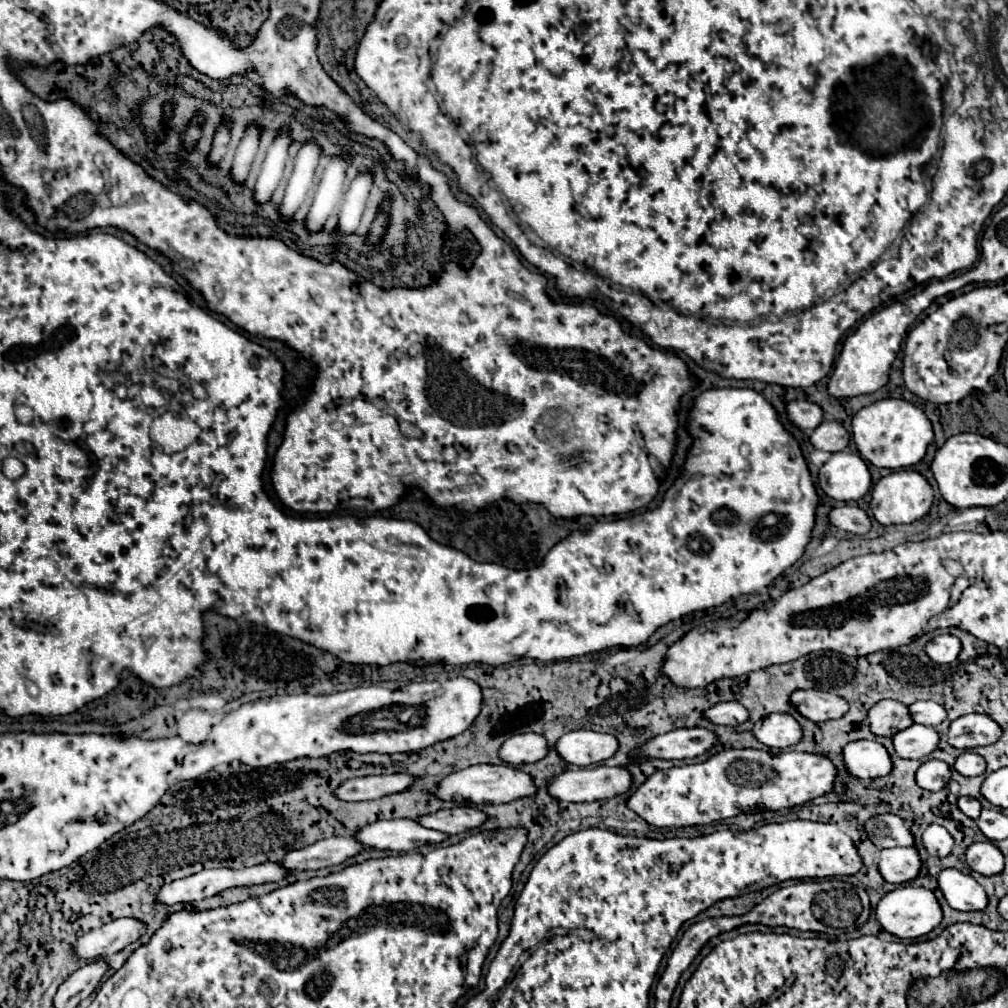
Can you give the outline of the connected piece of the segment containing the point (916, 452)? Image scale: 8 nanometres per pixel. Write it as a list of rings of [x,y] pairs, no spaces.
[[[885,398],[861,408],[853,416],[851,428],[853,428],[853,442],[861,458],[877,468],[895,470],[915,466],[925,456],[927,446],[933,440],[933,426],[929,418],[923,414],[923,410],[897,398]]]

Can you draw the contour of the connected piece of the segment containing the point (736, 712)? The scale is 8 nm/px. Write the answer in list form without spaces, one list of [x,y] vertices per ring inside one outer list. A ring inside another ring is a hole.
[[[719,702],[719,704],[711,706],[709,710],[705,710],[705,716],[713,724],[737,726],[737,724],[745,722],[749,714],[747,714],[747,710],[739,702]]]

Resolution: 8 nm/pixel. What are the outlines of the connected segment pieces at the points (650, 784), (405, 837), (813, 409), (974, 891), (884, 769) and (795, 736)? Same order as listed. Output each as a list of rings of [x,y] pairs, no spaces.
[[[723,750],[711,756],[705,762],[687,764],[679,768],[669,768],[651,774],[639,790],[631,798],[625,800],[627,808],[639,814],[647,824],[657,828],[671,828],[671,826],[695,826],[695,824],[711,824],[715,820],[733,818],[745,812],[763,812],[763,810],[781,810],[789,806],[805,804],[817,796],[823,796],[833,790],[833,778],[837,768],[825,756],[807,754],[807,752],[781,752],[771,754],[767,750]]]
[[[397,818],[377,820],[369,826],[363,826],[355,832],[355,840],[367,848],[407,852],[423,844],[439,844],[445,840],[445,834],[437,830],[427,830],[411,818]]]
[[[807,400],[789,402],[785,412],[787,412],[787,420],[801,430],[813,430],[823,420],[823,410],[817,404],[807,402]]]
[[[945,868],[941,870],[937,882],[947,904],[955,910],[969,912],[969,910],[983,910],[987,906],[985,890],[969,874]]]
[[[855,740],[843,748],[843,760],[855,778],[879,778],[889,774],[891,758],[887,750],[873,740]]]
[[[769,714],[769,716],[763,718],[761,722],[755,722],[755,726],[753,726],[753,736],[755,736],[761,744],[765,744],[765,746],[769,746],[769,748],[787,748],[787,746],[793,746],[793,744],[797,744],[797,742],[801,740],[801,726],[799,726],[797,720],[795,720],[793,716],[789,716],[789,714]]]

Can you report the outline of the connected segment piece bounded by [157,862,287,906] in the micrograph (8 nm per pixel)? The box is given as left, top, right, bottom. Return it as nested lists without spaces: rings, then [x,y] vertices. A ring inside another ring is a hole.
[[[265,862],[261,866],[253,866],[253,868],[241,868],[241,870],[229,870],[229,868],[215,868],[215,870],[201,870],[197,874],[191,874],[187,878],[181,880],[173,880],[165,886],[159,888],[157,892],[157,902],[171,906],[171,904],[185,904],[185,902],[199,902],[203,898],[215,896],[221,890],[227,890],[231,886],[253,886],[253,884],[265,884],[265,882],[277,882],[281,878],[287,876],[287,870],[277,864],[277,862]]]

